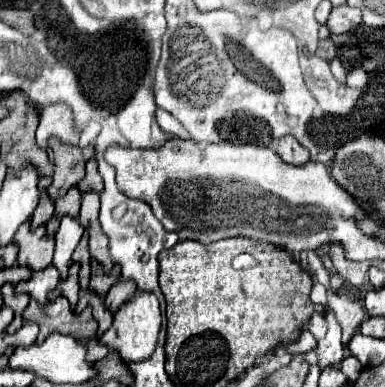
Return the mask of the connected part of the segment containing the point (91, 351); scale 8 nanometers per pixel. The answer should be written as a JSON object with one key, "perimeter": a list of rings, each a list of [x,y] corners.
{"perimeter":[[[58,297],[56,301],[46,303],[42,307],[38,307],[36,301],[30,301],[30,305],[24,311],[24,321],[38,323],[40,333],[36,337],[36,343],[42,343],[50,333],[62,333],[74,337],[80,343],[86,341],[86,361],[90,363],[100,361],[108,353],[108,349],[100,345],[100,341],[94,337],[98,325],[90,309],[84,309],[80,315],[74,315],[66,297]]]}

